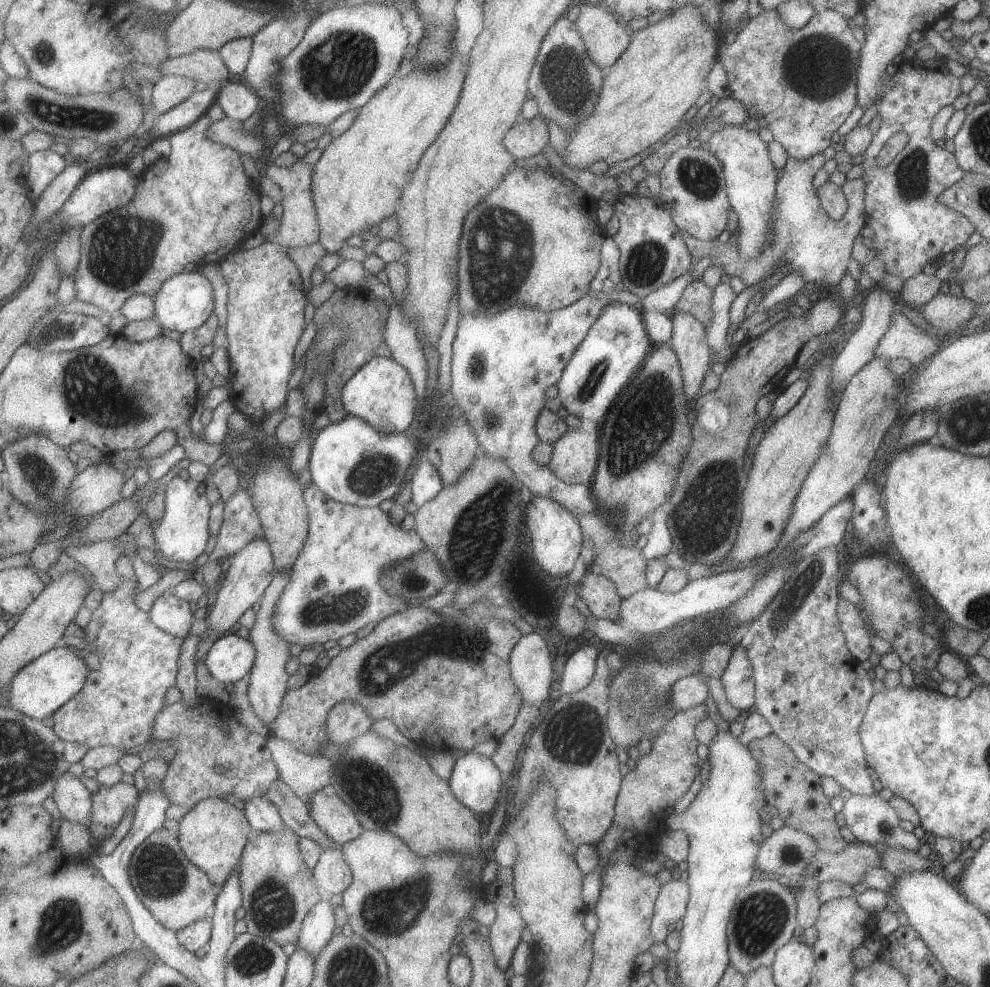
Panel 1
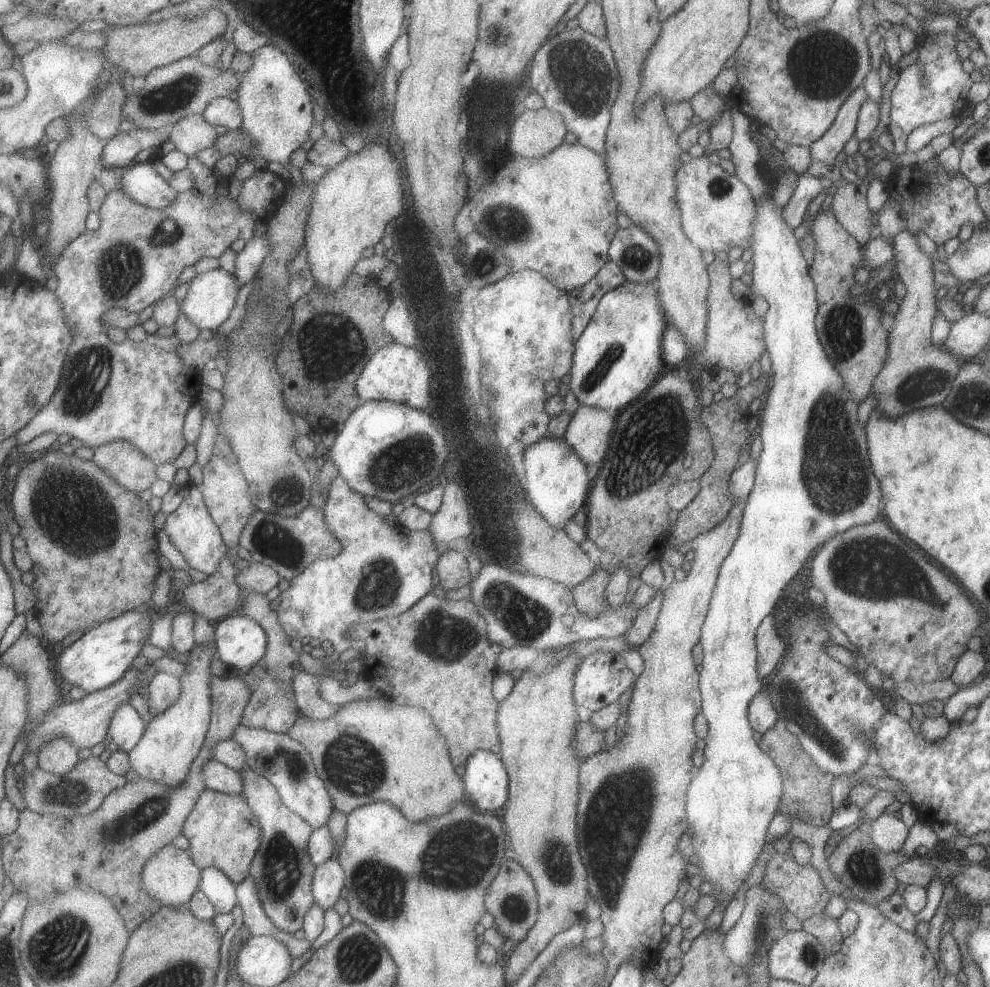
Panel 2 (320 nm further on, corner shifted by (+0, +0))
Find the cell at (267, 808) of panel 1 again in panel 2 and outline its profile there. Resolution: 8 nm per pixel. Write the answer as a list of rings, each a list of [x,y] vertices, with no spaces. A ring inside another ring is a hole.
[[[215,758],[209,759],[202,768],[207,789],[230,795],[244,794],[244,780],[238,770]]]

